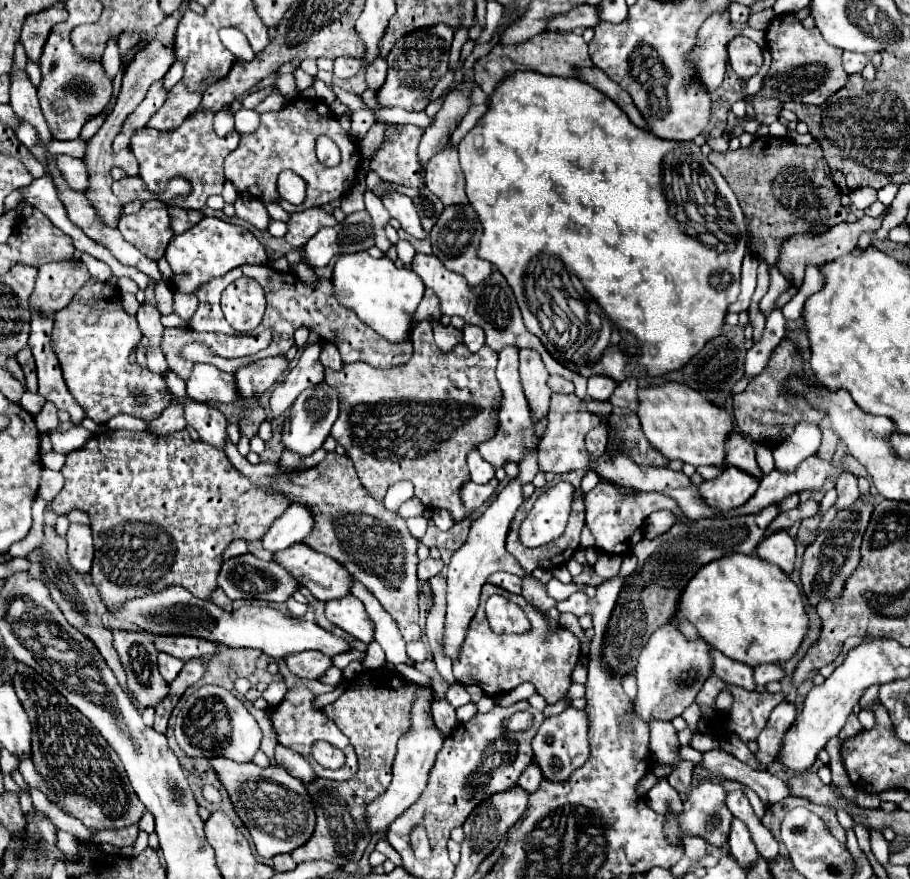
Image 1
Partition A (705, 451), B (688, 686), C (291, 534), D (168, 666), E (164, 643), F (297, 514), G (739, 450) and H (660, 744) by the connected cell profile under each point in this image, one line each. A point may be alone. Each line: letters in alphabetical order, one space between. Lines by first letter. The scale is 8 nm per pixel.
A
B
C F
D
E
G
H

